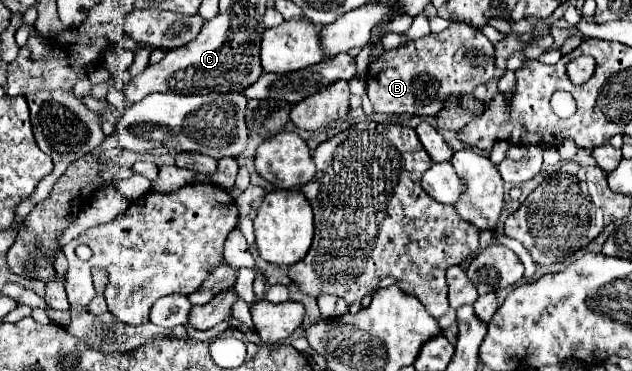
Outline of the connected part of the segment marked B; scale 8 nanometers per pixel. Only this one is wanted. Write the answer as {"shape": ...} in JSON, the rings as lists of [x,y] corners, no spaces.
{"shape":[[[451,23],[441,33],[431,33],[417,41],[407,41],[397,49],[385,51],[369,63],[367,71],[367,95],[375,113],[411,113],[411,115],[437,115],[449,95],[471,93],[477,85],[487,83],[495,73],[495,57],[491,41],[477,29],[465,23]]]}

